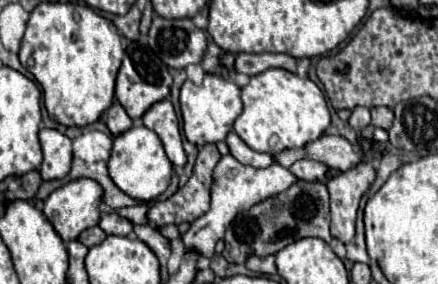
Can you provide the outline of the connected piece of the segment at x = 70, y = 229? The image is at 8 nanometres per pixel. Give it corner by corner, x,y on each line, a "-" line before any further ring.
75,179
59,187
45,199
43,213
67,243
81,231
99,223
101,185
93,179

